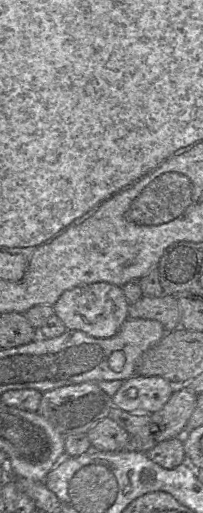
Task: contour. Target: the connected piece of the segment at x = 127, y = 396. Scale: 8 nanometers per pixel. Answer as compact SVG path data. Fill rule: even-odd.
M134 375L123 382L112 401L123 411L151 415L163 408L173 392L174 386L162 377Z

